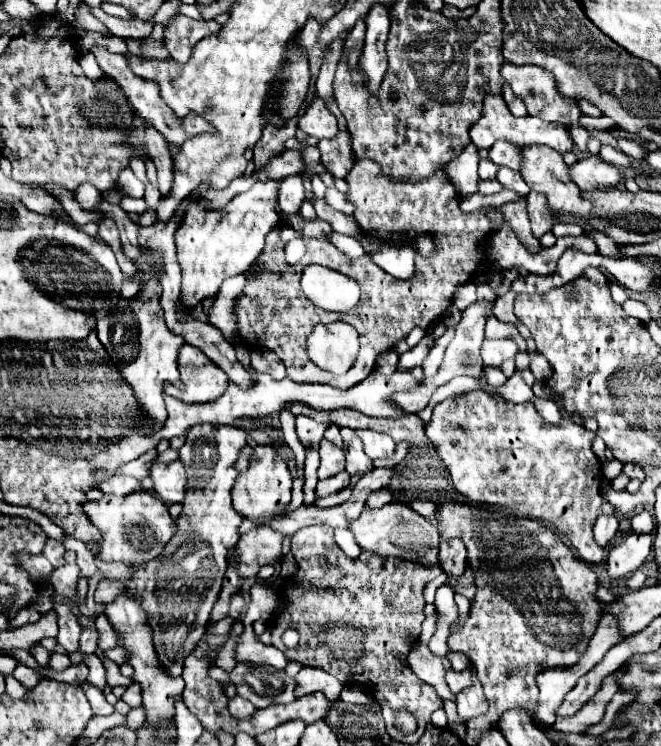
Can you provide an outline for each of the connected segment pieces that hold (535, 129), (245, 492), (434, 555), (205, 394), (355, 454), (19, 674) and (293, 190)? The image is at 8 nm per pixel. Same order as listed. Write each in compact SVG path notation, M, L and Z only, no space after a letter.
M486 95L484 97L484 115L482 119L476 123L476 127L472 127L470 131L470 137L472 137L472 143L478 147L478 149L490 149L496 141L508 141L512 145L518 145L518 147L524 147L524 145L548 145L552 147L554 151L558 153L566 153L572 149L572 137L568 137L568 129L560 123L546 123L546 121L538 121L534 117L514 117L504 99L500 95Z
M262 445L252 451L248 469L238 475L236 487L232 489L232 499L236 511L240 511L246 519L254 519L266 525L274 517L284 513L282 509L290 503L290 493L292 493L292 475L288 463L272 445Z
M388 503L378 509L370 509L364 505L364 511L358 519L354 519L348 527L354 533L356 543L376 555L386 557L404 557L404 559L416 559L426 565L438 563L438 527L436 523L420 517L410 507L400 503Z
M192 345L180 347L178 369L180 379L184 381L184 391L168 387L168 395L184 403L208 403L212 399L218 399L230 383L228 375Z
M340 429L344 441L344 457L346 457L346 471L354 475L364 475L374 469L372 459L368 459L360 447L360 439L354 435L354 429Z
M18 663L16 671L14 671L14 677L16 677L24 687L28 687L28 689L36 687L36 685L42 681L42 677L40 677L37 672L26 665L22 665L22 663Z
M290 175L280 183L278 191L278 205L286 215L296 215L304 201L304 187L300 175Z

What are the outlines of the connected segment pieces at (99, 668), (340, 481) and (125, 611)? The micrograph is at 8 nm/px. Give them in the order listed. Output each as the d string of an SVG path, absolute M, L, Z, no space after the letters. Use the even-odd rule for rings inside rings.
M92 653L92 655L86 655L84 659L82 659L82 663L88 663L88 669L90 669L90 675L88 675L88 679L90 679L90 683L94 685L94 687L98 687L98 689L104 689L104 685L106 685L106 679L104 679L104 665L102 665L102 661Z
M342 471L340 475L334 475L330 479L324 479L324 481L318 481L316 485L316 497L328 497L328 495L334 495L342 489L346 489L350 485L350 475L346 471Z
M118 595L116 601L112 605L108 605L106 617L110 619L110 625L116 631L120 645L132 653L128 663L134 667L134 681L140 683L140 687L142 687L142 705L146 709L146 721L156 723L158 727L166 727L166 723L170 719L174 719L174 715L176 715L174 697L180 695L184 689L182 677L170 677L160 667L156 653L154 653L154 645L152 645L152 629L146 623L146 615L140 609L138 599L132 599L128 595Z

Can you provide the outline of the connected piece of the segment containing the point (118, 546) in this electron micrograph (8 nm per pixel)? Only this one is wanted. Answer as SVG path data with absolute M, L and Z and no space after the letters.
M134 491L126 497L114 497L114 499L102 499L100 501L86 501L82 505L88 519L100 529L102 541L100 543L86 543L88 551L102 561L122 561L130 565L142 565L150 559L158 557L164 549L164 545L170 541L170 537L176 531L174 519L168 513L168 507L152 497L146 491Z

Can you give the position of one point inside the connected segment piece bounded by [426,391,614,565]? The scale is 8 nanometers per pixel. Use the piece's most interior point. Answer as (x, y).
(500, 453)

